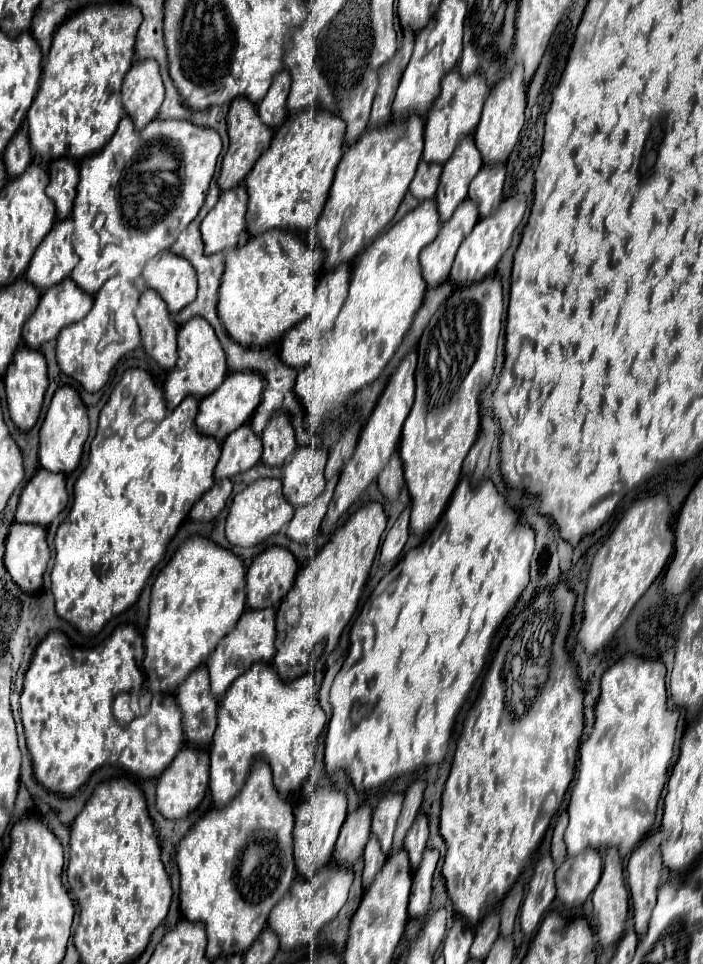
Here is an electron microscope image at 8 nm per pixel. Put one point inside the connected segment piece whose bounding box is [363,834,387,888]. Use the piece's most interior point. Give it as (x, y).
(374, 858)

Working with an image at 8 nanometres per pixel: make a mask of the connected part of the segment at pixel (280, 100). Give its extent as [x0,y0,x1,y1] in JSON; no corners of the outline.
[259,72,291,128]

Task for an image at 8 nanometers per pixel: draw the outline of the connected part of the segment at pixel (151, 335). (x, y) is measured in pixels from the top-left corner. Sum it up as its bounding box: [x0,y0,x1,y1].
[135,290,177,368]

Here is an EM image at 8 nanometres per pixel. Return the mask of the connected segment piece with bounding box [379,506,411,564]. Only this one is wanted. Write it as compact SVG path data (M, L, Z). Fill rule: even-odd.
M407 506L401 512L401 516L393 524L393 528L387 532L385 542L379 550L379 562L381 564L387 564L387 562L393 562L399 558L399 554L407 542L407 536L409 536L409 512L411 512L411 506Z

